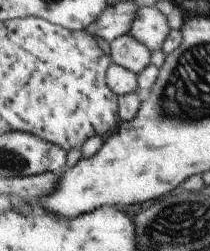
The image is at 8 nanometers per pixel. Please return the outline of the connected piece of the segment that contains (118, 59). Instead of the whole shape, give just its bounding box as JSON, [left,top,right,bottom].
[111,34,151,74]

